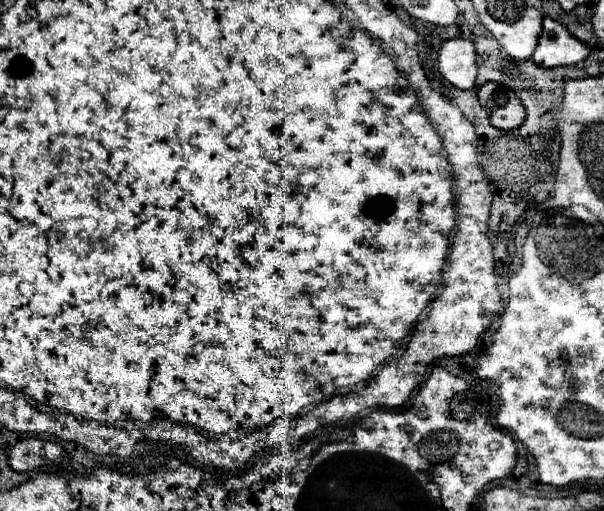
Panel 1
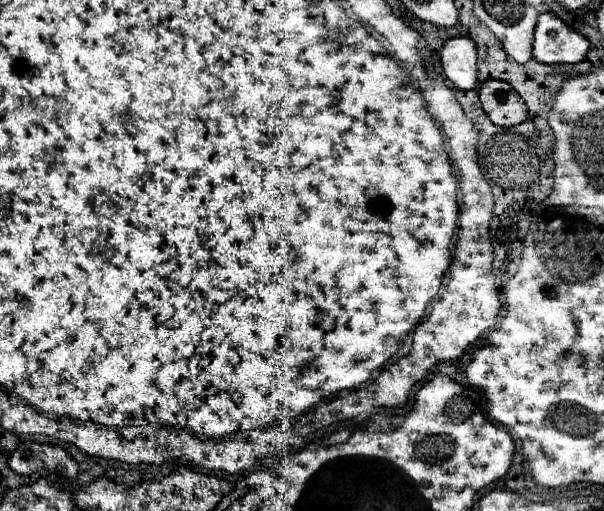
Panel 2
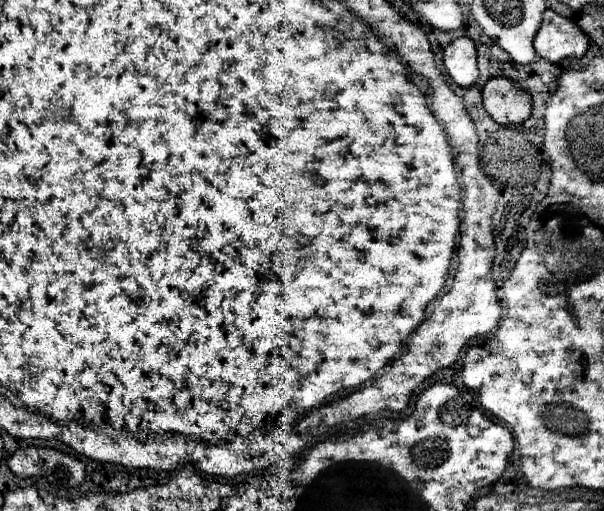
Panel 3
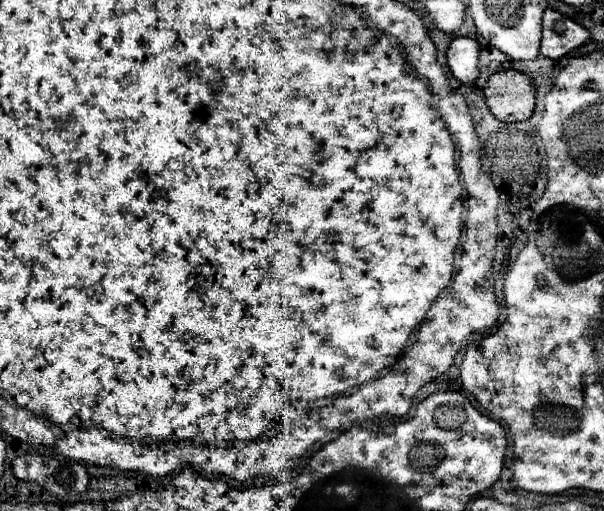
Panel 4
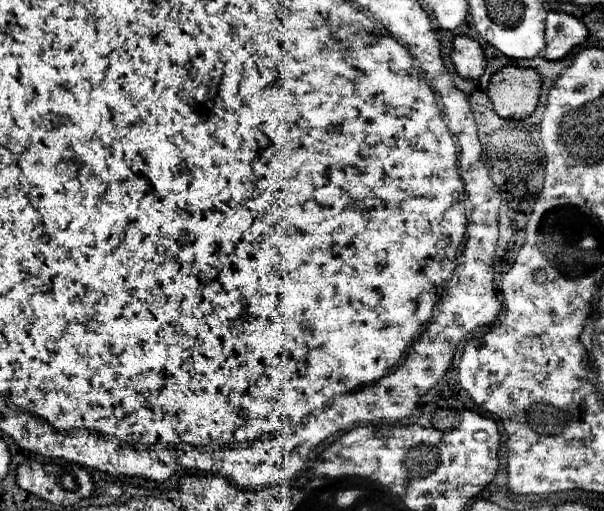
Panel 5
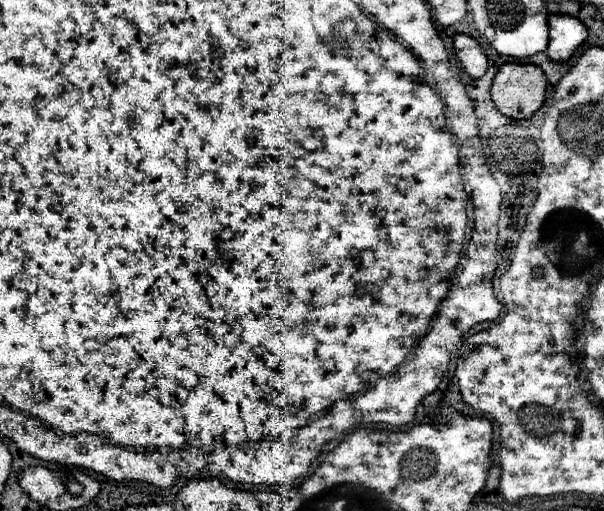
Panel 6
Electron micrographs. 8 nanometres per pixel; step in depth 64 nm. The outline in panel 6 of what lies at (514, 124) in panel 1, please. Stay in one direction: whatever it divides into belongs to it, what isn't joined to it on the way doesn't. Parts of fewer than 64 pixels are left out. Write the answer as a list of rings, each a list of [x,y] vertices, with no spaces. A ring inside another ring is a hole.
[[[504,64],[494,76],[490,94],[504,116],[530,118],[544,102],[546,76],[534,64]]]

